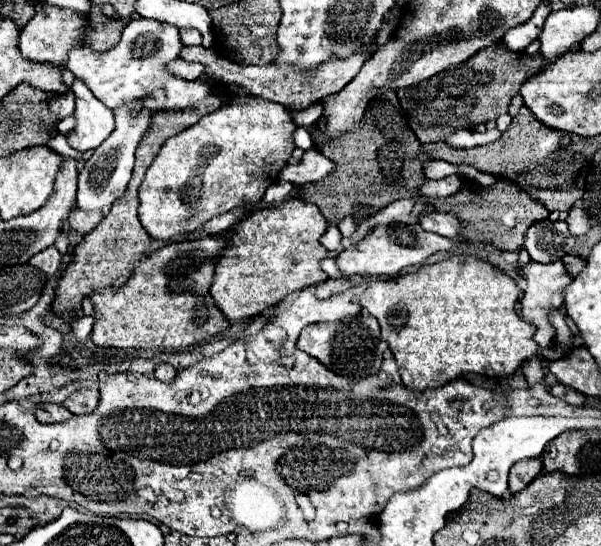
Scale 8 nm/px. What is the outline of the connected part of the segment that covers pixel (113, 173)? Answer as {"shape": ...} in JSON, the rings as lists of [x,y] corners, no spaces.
{"shape":[[[140,98],[140,102],[130,102],[130,106],[126,102],[114,108],[114,120],[116,120],[114,132],[94,150],[94,154],[90,156],[90,160],[84,164],[84,168],[78,174],[78,194],[76,194],[78,208],[100,210],[106,214],[110,206],[114,204],[114,200],[118,200],[124,194],[132,176],[132,168],[134,168],[134,152],[150,130],[152,112],[150,112],[148,100],[150,98]]]}

